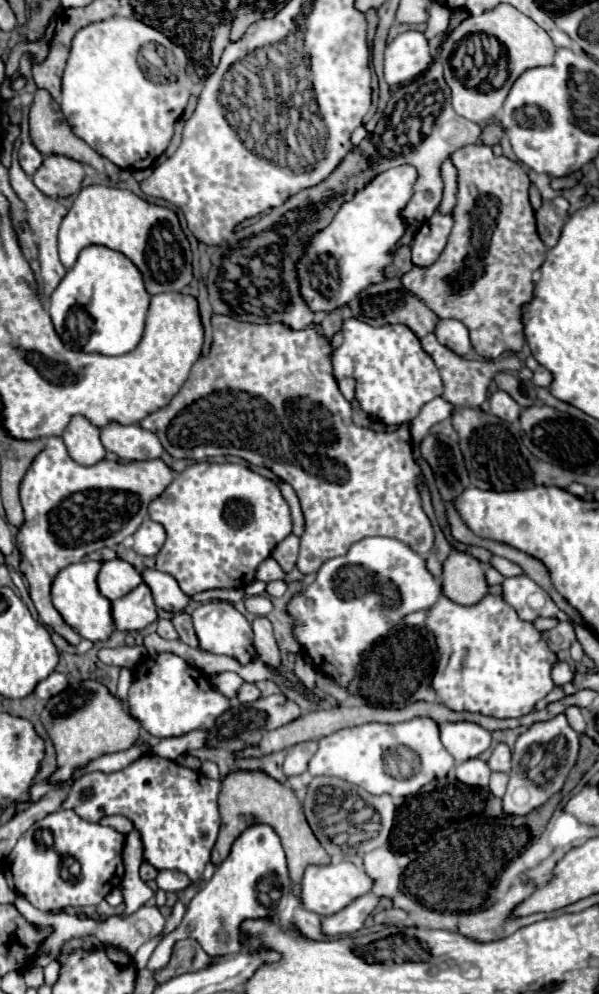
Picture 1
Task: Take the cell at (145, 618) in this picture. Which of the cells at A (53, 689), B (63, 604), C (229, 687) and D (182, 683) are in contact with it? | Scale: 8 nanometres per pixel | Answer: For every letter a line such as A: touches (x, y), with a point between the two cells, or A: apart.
A: apart
B: touches (112, 616)
C: apart
D: apart

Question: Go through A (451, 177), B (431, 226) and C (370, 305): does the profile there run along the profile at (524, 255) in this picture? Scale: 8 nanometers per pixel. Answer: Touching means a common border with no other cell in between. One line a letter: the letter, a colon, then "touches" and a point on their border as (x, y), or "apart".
A: touches (457, 183)
B: touches (443, 249)
C: touches (422, 301)

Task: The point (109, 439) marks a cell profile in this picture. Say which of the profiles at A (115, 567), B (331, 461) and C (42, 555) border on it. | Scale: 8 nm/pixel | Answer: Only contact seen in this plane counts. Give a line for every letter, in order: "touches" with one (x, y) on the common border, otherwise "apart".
A: apart
B: touches (153, 434)
C: touches (138, 461)

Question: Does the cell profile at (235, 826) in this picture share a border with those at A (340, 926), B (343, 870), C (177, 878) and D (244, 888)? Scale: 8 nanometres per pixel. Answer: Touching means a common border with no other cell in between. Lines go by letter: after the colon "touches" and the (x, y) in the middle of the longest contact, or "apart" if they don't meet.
A: apart
B: touches (305, 871)
C: apart
D: touches (279, 840)

